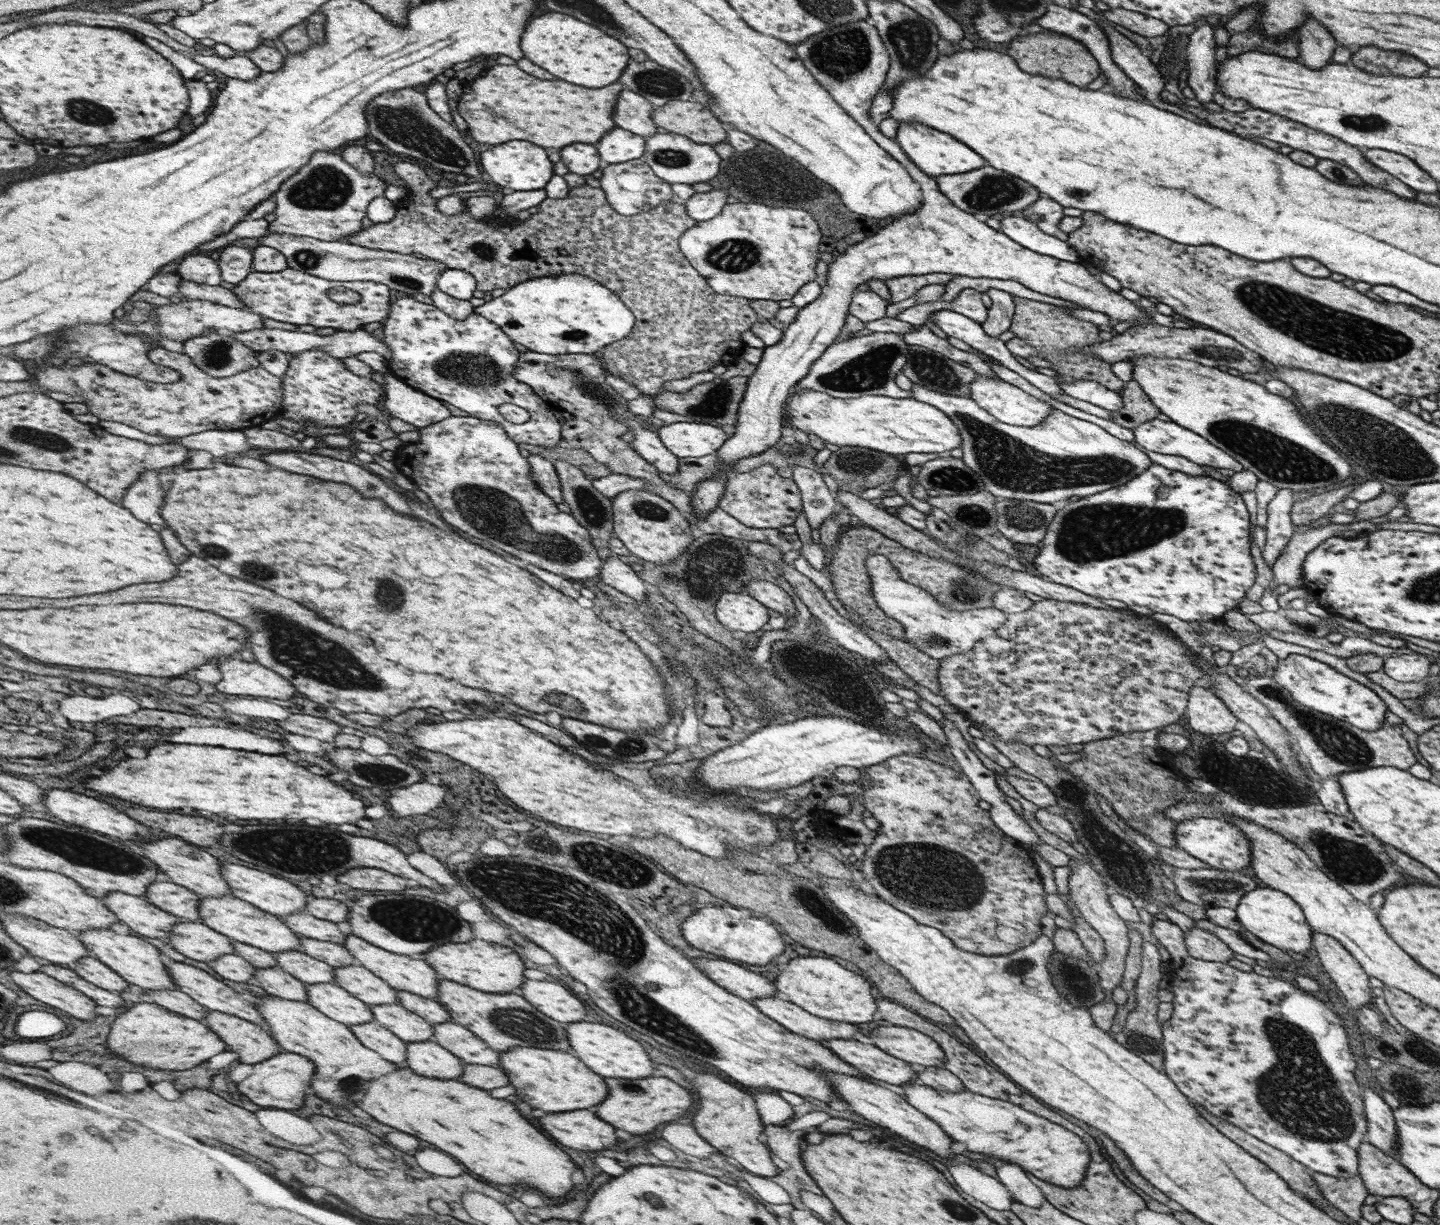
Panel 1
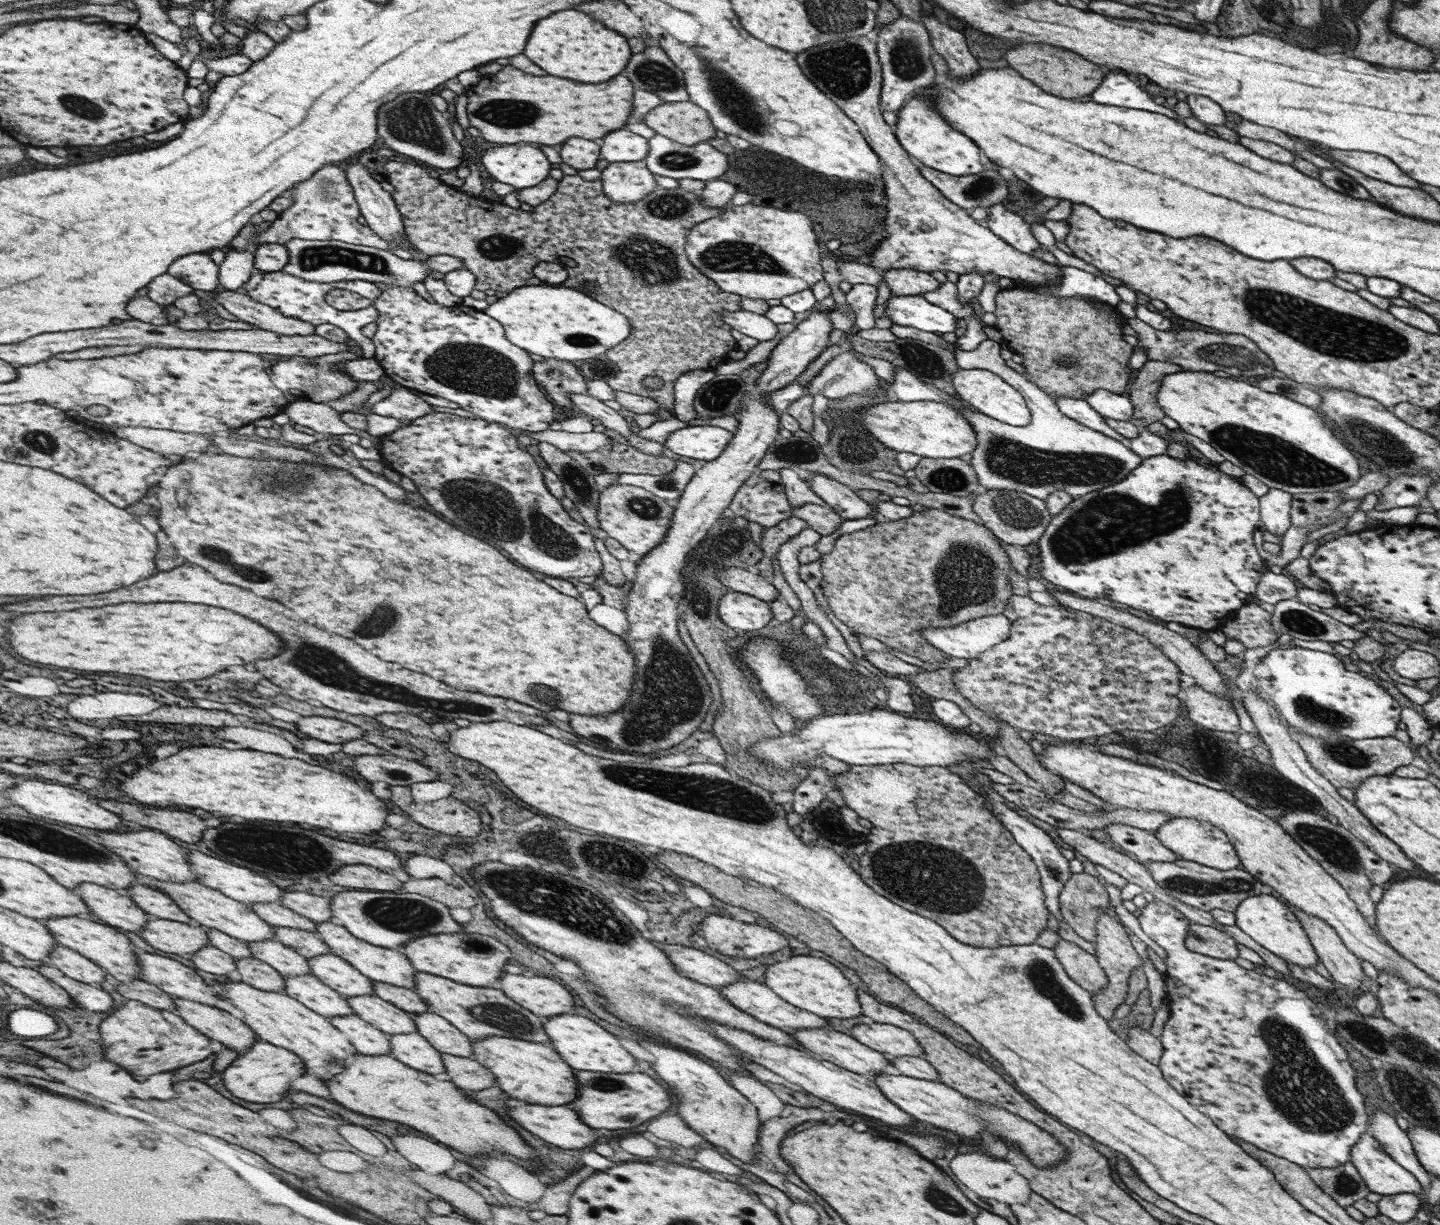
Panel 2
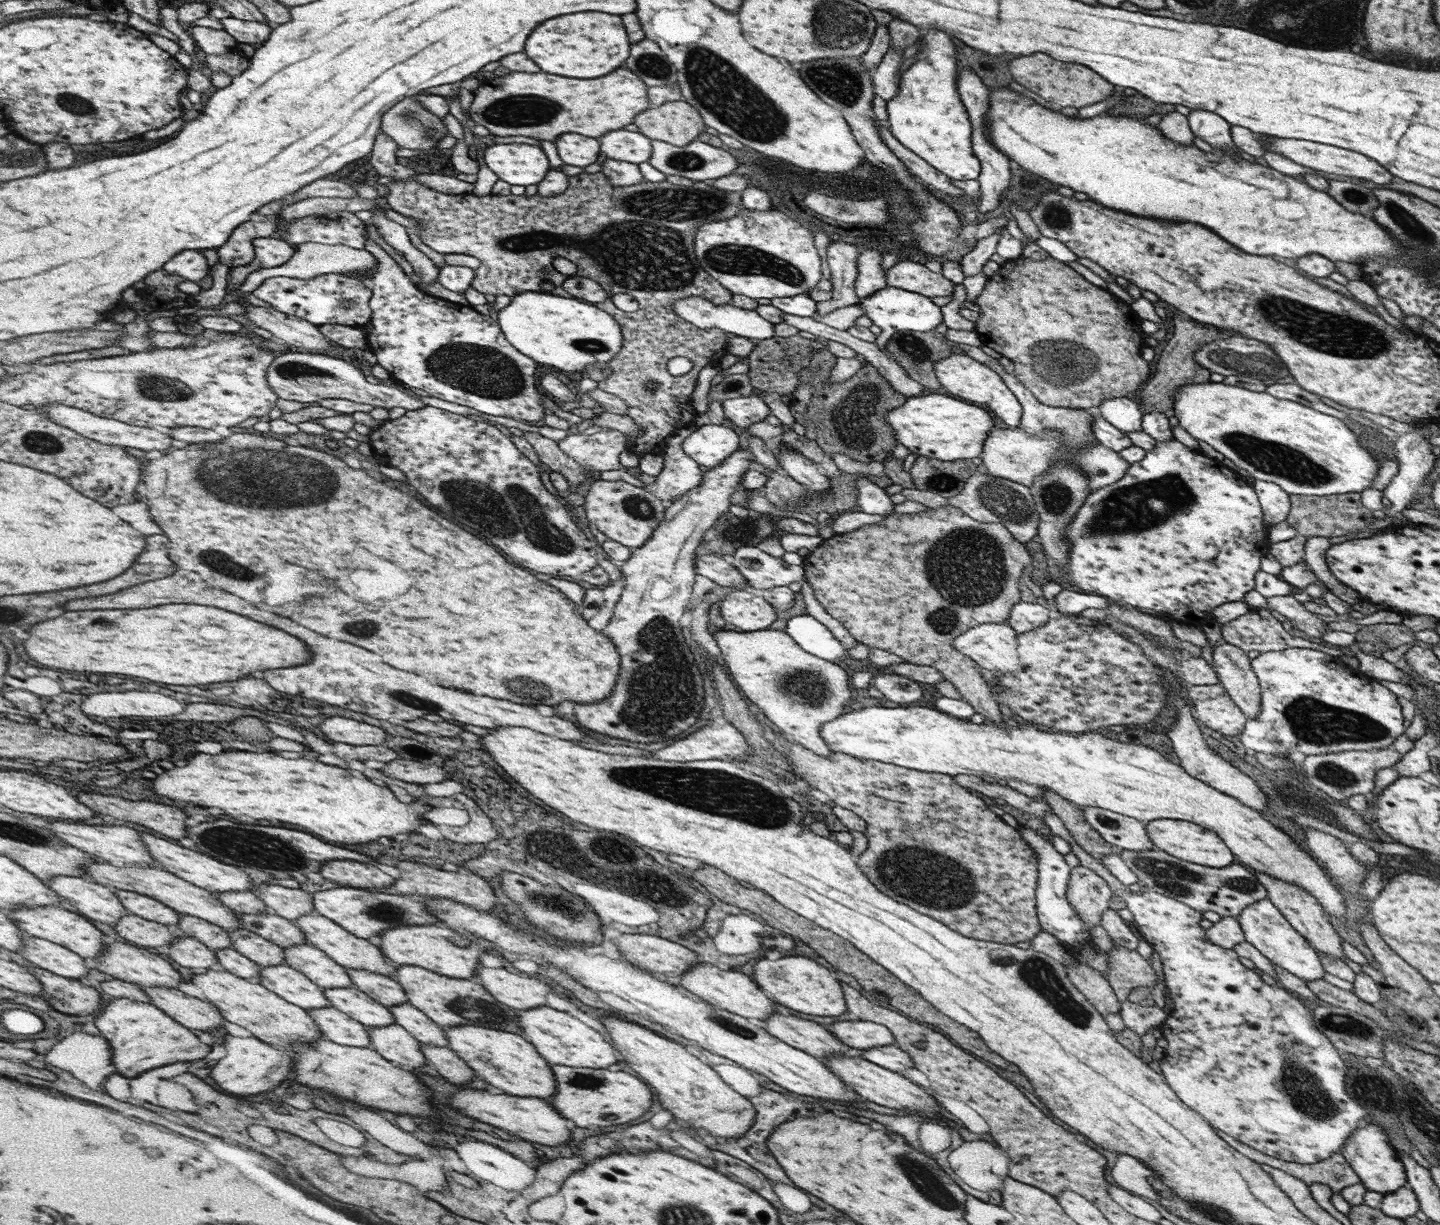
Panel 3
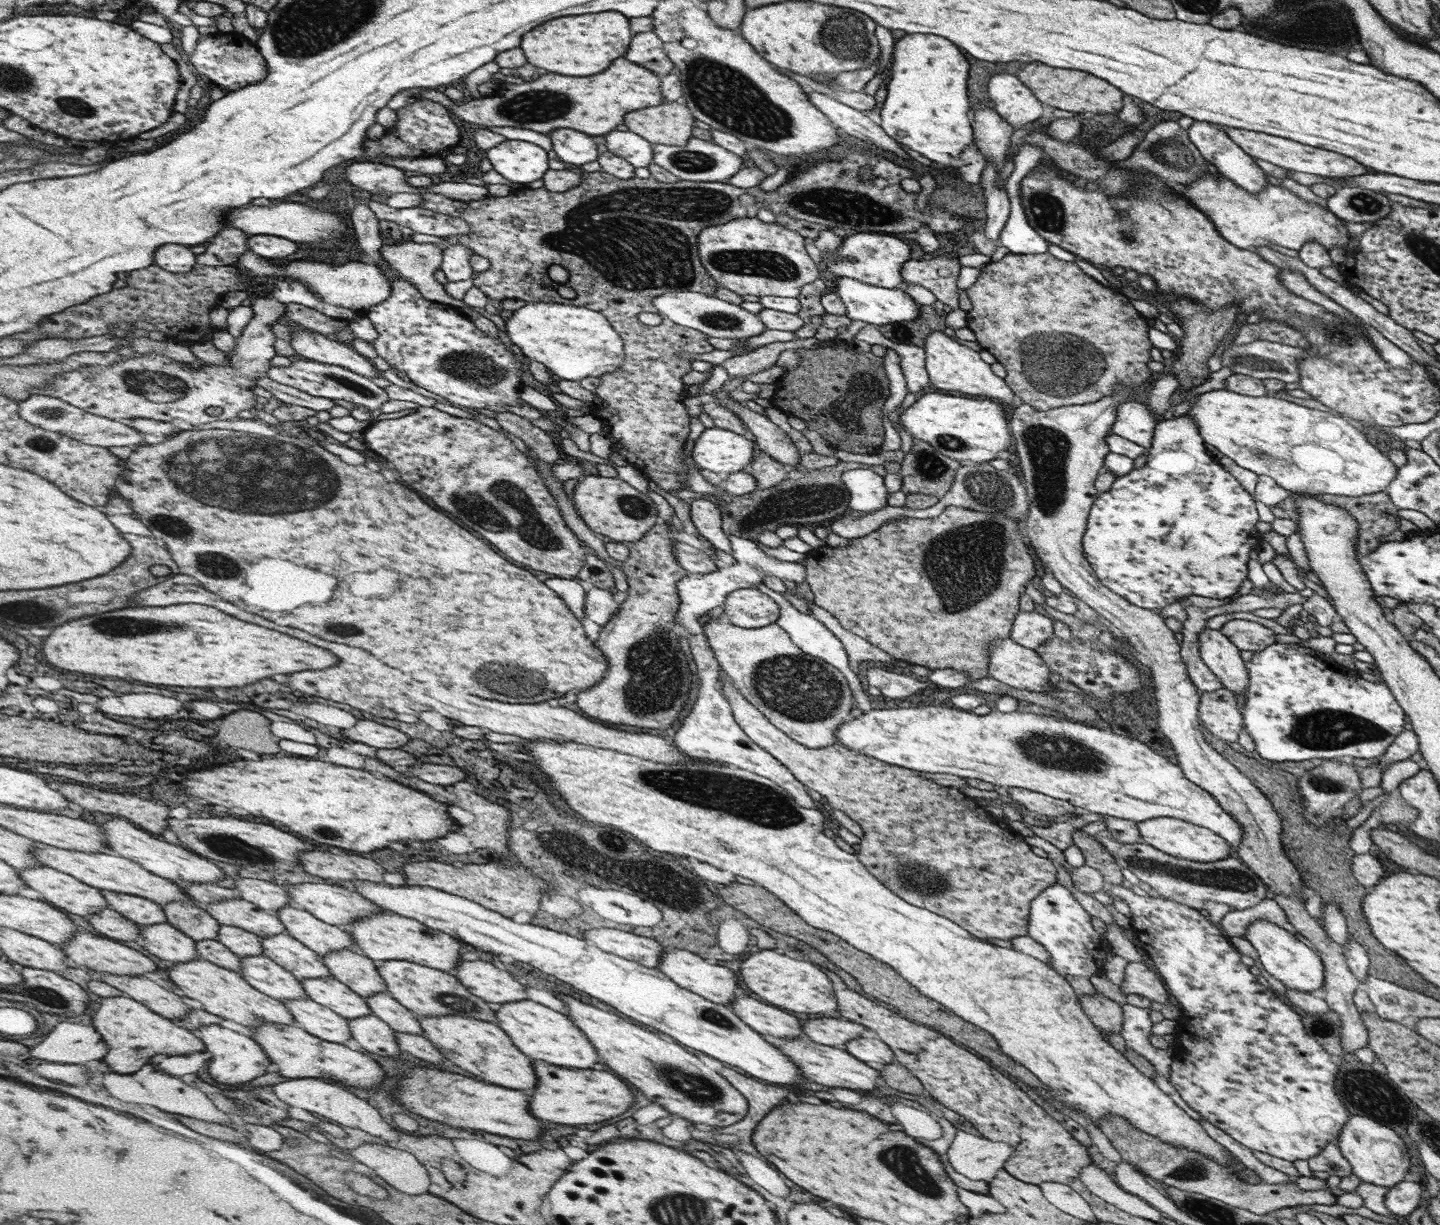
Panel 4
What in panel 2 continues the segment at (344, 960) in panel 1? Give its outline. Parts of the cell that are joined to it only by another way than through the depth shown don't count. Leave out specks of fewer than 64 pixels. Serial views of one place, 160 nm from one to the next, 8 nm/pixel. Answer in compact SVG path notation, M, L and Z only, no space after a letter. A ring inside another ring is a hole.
M274 926L274 929L277 942L306 958L330 953L328 945L321 941L318 934L285 926Z

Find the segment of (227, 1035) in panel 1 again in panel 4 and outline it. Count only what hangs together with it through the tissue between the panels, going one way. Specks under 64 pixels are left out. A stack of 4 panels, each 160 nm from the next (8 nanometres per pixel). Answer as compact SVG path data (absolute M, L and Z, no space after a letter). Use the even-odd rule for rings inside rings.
M93 970L91 973L100 980L123 990L126 992L126 996L142 1002L144 1006L156 1011L156 1014L163 1015L164 1018L176 1021L179 1018L187 1017L187 1014L191 1013L193 1009L181 997L154 983L144 975L122 976Z

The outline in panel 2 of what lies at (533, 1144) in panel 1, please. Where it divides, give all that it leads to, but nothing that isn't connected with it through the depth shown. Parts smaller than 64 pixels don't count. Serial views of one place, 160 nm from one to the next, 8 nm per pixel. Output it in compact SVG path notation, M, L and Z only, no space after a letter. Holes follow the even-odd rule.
M359 1054L352 1065L335 1074L325 1085L333 1100L354 1112L412 1126L430 1138L456 1148L468 1156L504 1152L522 1160L536 1160L536 1154L496 1112L464 1096L452 1081L440 1082L391 1055Z

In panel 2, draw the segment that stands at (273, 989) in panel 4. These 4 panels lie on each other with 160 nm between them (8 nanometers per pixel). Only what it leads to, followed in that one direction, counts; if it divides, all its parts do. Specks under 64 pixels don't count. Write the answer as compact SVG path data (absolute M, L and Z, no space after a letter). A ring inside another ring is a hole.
M312 974L285 977L283 992L329 1019L355 1014L348 997Z

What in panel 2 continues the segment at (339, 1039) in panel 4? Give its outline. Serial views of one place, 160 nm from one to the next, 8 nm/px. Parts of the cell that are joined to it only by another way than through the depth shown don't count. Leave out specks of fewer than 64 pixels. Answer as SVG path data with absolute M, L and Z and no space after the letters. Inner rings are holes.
M358 1015L334 1017L331 1022L347 1035L359 1054L390 1055L391 1046L387 1034L372 1023L364 1022Z

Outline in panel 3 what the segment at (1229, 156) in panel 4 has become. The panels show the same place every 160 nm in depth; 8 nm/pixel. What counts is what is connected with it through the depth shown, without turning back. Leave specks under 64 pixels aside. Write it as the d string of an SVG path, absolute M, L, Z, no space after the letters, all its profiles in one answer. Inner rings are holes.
M1206 110L1192 111L1187 118L1195 137L1202 138L1213 148L1223 148L1224 154L1228 156L1239 158L1238 153L1233 149L1235 145L1230 135L1232 126L1224 118Z

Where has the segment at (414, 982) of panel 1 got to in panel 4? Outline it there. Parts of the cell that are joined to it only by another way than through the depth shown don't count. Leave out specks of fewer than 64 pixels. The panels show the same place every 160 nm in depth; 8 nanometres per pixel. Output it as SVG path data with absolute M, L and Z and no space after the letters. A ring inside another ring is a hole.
M288 904L274 913L283 922L286 933L320 955L338 950L358 951L352 934L348 934L344 928L324 922L311 911Z

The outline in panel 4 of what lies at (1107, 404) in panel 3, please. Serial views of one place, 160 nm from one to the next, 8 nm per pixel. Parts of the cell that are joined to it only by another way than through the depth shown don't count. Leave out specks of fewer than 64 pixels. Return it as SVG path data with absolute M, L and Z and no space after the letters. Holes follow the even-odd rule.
M1130 398L1119 406L1111 432L1149 450L1156 425L1155 416L1148 406Z

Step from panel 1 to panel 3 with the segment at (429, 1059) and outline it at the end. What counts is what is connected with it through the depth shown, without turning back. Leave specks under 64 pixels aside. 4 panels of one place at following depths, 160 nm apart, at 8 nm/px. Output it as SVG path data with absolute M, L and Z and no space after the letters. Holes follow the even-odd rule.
M394 1023L383 1027L367 1027L370 1048L379 1051L390 1062L418 1068L427 1064L419 1044L403 1026Z

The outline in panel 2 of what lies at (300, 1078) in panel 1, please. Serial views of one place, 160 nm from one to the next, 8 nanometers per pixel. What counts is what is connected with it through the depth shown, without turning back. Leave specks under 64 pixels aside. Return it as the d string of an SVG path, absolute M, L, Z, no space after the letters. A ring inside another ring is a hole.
M258 1040L250 1049L240 1052L232 1063L222 1072L222 1080L226 1090L244 1102L279 1102L290 1092L290 1082L304 1074L304 1062L294 1051L274 1046L269 1042Z

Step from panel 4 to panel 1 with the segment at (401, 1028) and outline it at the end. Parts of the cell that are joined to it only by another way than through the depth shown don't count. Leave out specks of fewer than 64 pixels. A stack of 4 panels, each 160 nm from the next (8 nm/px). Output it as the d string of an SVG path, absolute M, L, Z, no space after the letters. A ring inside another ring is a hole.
M454 1022L435 1023L432 1042L438 1043L464 1063L491 1067L500 1066L499 1051L492 1050L479 1035Z

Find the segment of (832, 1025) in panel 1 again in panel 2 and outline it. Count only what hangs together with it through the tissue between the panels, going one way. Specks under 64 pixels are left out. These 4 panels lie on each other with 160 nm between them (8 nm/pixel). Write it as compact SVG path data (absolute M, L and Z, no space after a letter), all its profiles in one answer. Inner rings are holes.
M745 974L739 978L739 981L734 981L731 985L724 985L718 989L740 1010L747 1011L748 1014L758 1018L760 1022L766 1022L770 1026L779 1027L789 1032L798 1029L830 1028L826 1018L789 1004L765 983L752 981Z

